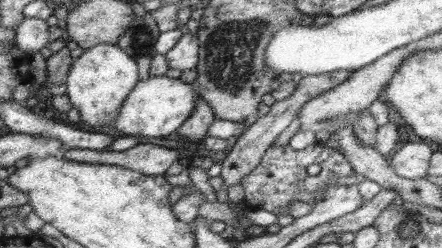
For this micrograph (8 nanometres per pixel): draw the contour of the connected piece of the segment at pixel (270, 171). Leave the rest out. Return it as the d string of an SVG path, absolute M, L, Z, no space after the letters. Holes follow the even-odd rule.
M314 143L303 150L294 150L289 144L285 146L271 145L270 150L263 156L263 162L252 173L248 174L242 186L246 196L244 202L247 208L264 209L274 215L288 215L290 202L300 201L313 205L326 197L330 180L332 178L351 177L352 165L346 157L337 149L327 145ZM310 164L320 164L322 170L316 176L310 176L307 172Z

